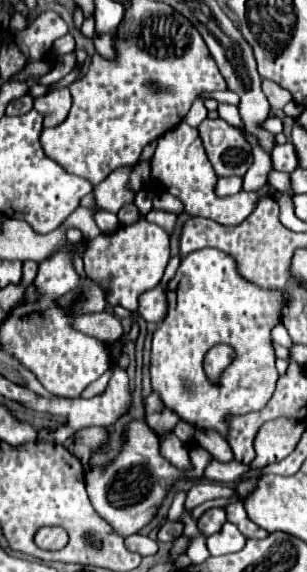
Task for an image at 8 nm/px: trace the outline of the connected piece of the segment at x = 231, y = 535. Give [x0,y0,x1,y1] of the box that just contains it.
[206,523,246,555]

